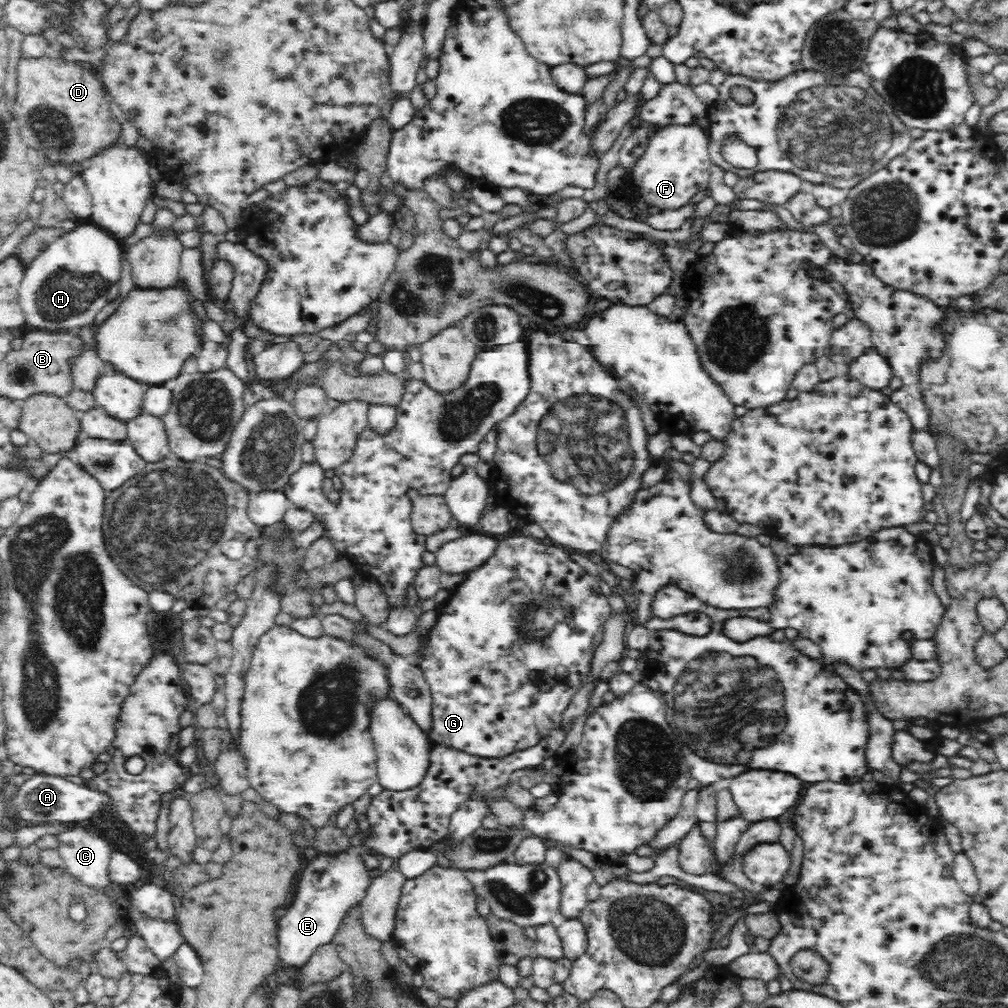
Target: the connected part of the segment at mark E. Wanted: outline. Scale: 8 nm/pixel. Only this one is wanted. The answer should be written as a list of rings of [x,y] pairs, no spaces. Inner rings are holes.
[[[351,847],[350,850],[346,850],[344,854],[338,854],[338,856],[329,858],[329,856],[318,854],[317,857],[307,861],[304,874],[300,878],[298,892],[293,896],[284,916],[281,914],[277,920],[278,959],[284,970],[302,970],[321,945],[332,943],[344,914],[364,898],[364,894],[374,878],[374,873],[369,872],[366,868],[366,863],[361,858],[362,851],[361,848]]]

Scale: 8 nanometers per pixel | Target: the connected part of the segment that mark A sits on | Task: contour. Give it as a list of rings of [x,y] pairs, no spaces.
[[[36,773],[18,786],[12,806],[16,819],[23,819],[30,825],[52,822],[82,823],[98,813],[110,799],[110,795],[103,790],[76,785],[58,776],[40,776]]]

